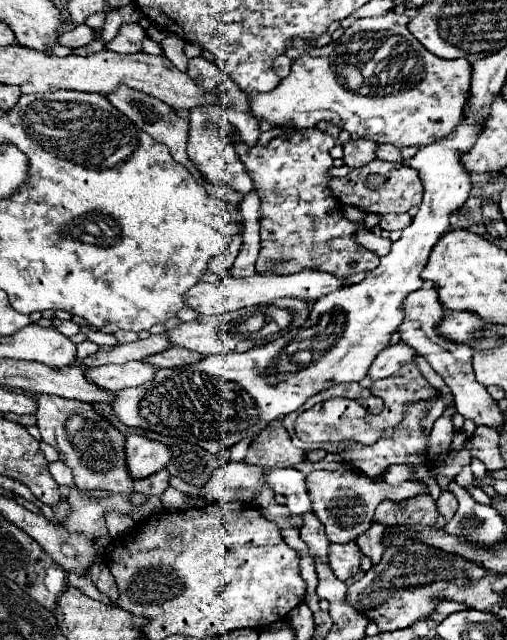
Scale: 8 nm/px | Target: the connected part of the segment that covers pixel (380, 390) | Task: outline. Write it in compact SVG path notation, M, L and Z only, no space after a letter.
M407 363L399 373L375 381L371 385L371 393L385 401L385 409L379 415L379 425L385 430L399 425L403 419L403 405L407 401L423 399L431 405L437 397L437 391L425 381L415 363Z

